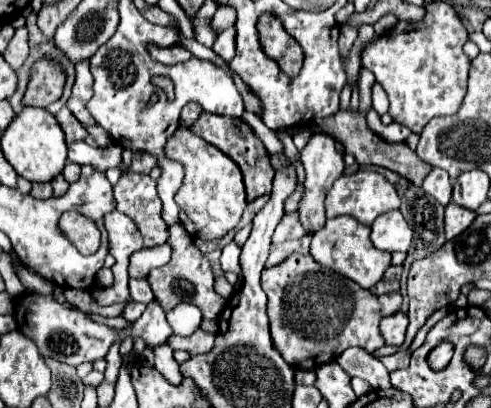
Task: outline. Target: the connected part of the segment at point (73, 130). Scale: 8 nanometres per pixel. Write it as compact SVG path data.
M66 106L56 114L56 120L58 120L60 128L66 134L66 144L72 144L76 140L84 140L86 138L86 134L88 134L86 128L74 118L74 114Z

